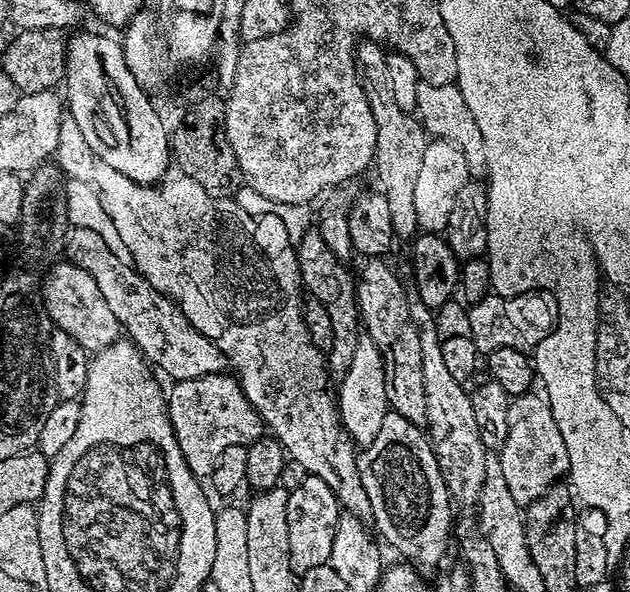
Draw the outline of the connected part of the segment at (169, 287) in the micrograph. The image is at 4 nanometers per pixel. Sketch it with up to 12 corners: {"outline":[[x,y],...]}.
{"outline":[[61,120],[133,269],[225,353],[286,455],[372,519],[297,251],[184,176]]}

